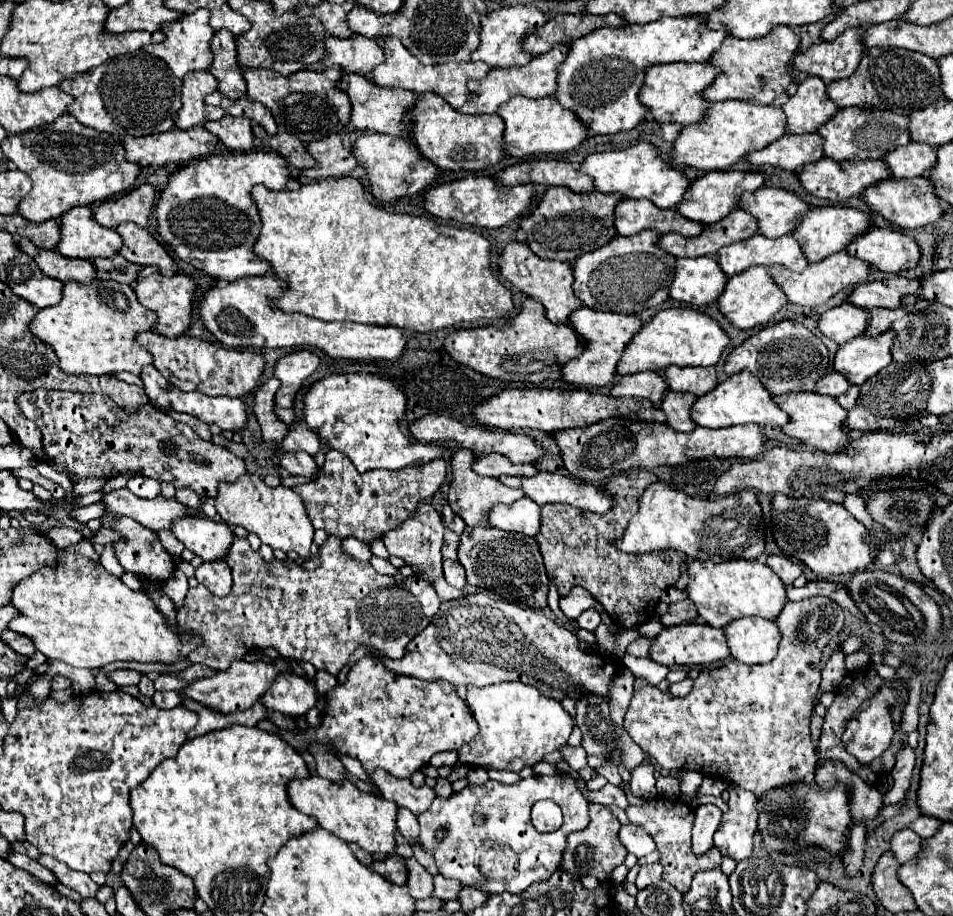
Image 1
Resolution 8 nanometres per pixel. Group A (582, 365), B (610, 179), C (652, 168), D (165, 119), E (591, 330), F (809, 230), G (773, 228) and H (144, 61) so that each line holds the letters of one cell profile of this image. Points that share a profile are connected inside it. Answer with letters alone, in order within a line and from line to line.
A E
B C
D H
F
G

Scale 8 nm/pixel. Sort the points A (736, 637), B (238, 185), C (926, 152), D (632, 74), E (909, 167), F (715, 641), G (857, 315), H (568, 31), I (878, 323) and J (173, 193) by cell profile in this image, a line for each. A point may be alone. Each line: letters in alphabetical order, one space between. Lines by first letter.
A
B J
C E
D
F
G
H
I

